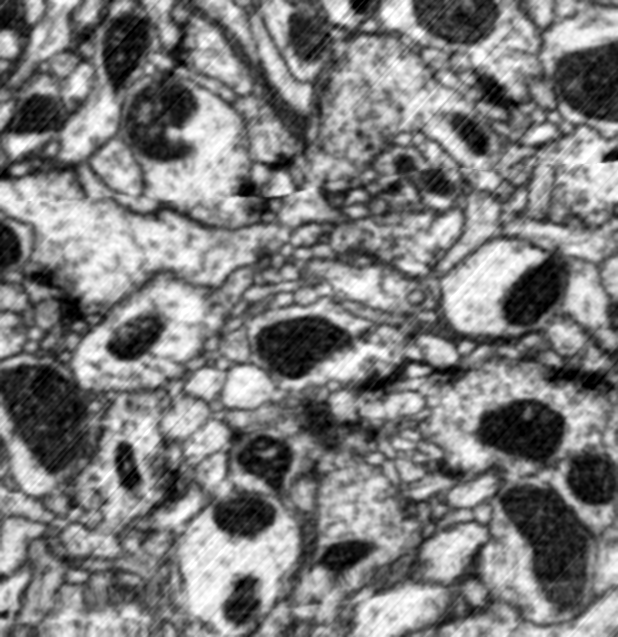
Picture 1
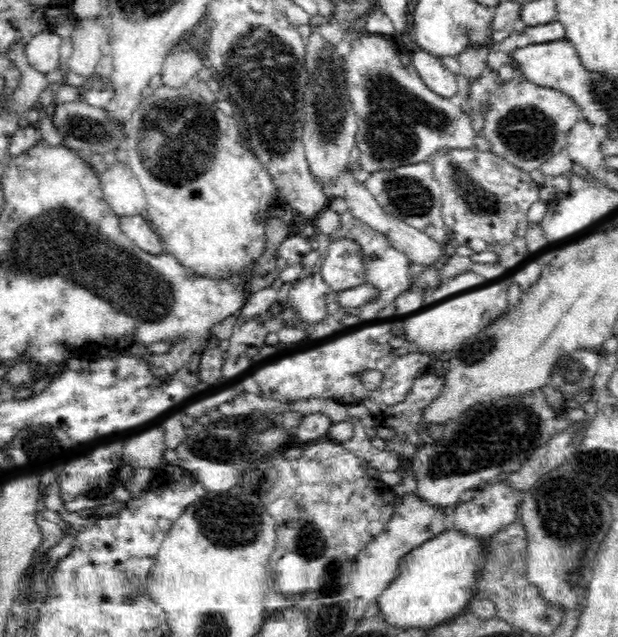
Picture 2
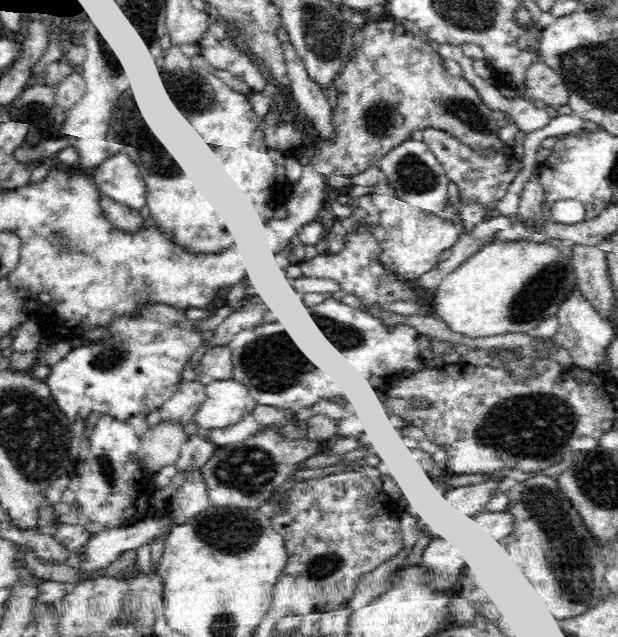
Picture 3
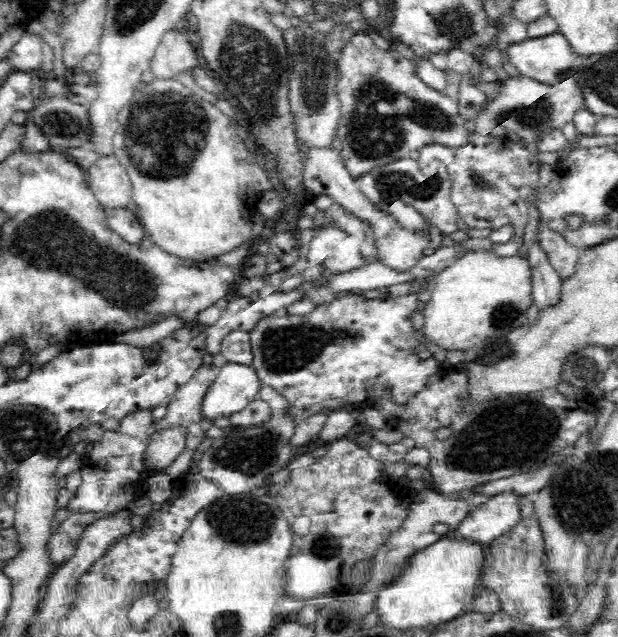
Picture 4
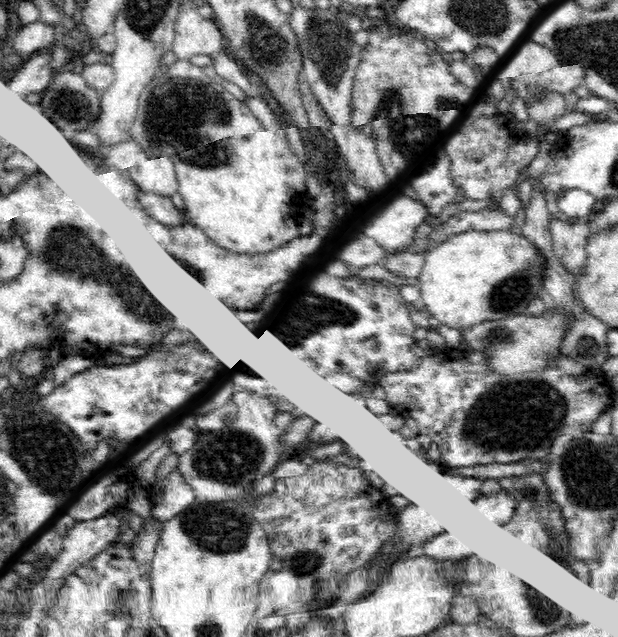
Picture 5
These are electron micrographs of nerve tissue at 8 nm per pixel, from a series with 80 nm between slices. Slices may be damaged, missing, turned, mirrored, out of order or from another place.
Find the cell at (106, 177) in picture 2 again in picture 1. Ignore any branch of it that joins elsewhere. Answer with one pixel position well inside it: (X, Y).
(113, 164)

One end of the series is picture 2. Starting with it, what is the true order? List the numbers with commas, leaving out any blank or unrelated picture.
2, 4, 5, 3, 1

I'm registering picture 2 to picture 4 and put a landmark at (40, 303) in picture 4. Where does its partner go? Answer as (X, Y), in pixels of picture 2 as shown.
(54, 307)

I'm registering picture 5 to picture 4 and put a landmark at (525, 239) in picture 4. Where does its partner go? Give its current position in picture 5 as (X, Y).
(523, 221)

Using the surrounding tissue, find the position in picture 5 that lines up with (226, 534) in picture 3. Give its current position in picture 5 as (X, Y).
(214, 528)

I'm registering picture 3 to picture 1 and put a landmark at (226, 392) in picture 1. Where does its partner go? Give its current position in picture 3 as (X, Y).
(207, 407)

